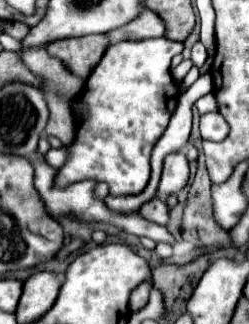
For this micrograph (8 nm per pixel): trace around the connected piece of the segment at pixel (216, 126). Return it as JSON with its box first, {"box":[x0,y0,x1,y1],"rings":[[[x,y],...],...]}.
{"box":[201,113,229,141],"rings":[[[207,113],[201,115],[201,137],[207,141],[221,141],[225,139],[229,125],[221,117],[221,113]]]}

